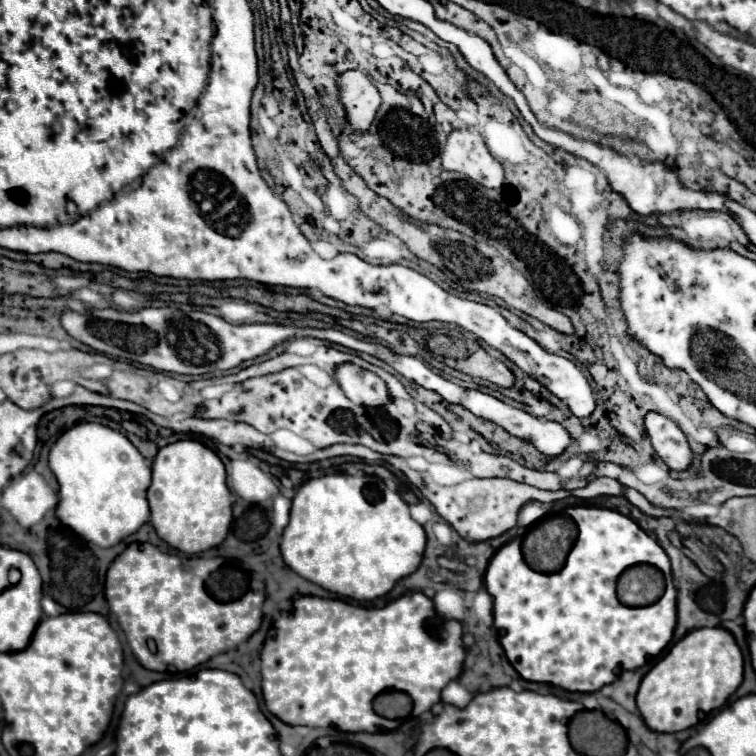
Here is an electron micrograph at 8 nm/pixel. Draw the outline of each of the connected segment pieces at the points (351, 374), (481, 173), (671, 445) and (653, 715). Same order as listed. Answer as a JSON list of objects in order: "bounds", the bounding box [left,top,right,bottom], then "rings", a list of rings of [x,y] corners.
[{"bounds":[336,364,390,408],"rings":[[[342,364],[336,370],[336,380],[342,386],[344,394],[358,406],[378,408],[390,400],[386,382],[374,372],[362,370],[354,364]]]},{"bounds":[442,130,504,188],"rings":[[[454,130],[442,150],[446,170],[462,172],[486,188],[504,184],[502,164],[488,152],[484,138],[474,130]]]},{"bounds":[644,412,694,470],"rings":[[[648,412],[644,418],[644,424],[656,454],[668,464],[668,468],[672,470],[690,468],[694,454],[688,446],[684,432],[670,418],[656,412]]]},{"bounds":[636,628,744,734],"rings":[[[724,628],[692,630],[642,678],[636,706],[650,730],[662,734],[680,732],[696,726],[700,714],[718,710],[742,684],[742,674],[744,658],[730,632]]]}]

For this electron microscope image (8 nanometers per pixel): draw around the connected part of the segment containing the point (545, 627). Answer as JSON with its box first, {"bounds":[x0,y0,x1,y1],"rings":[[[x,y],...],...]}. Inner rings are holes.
{"bounds":[484,506,676,692],"rings":[[[574,506],[574,508],[568,508],[566,514],[576,522],[578,526],[578,540],[574,544],[574,548],[570,550],[568,558],[566,558],[566,564],[560,572],[554,572],[554,574],[542,574],[542,572],[534,572],[532,568],[528,568],[528,564],[524,562],[522,558],[522,552],[520,552],[520,540],[512,540],[508,544],[504,544],[490,560],[488,568],[486,568],[486,574],[484,574],[484,586],[488,590],[488,594],[494,598],[494,628],[498,630],[498,636],[500,636],[500,644],[504,648],[504,654],[506,658],[510,660],[510,664],[514,666],[514,670],[524,678],[524,680],[530,680],[530,682],[544,682],[544,684],[552,684],[552,686],[558,686],[562,690],[568,690],[568,692],[596,692],[600,690],[602,686],[606,684],[612,684],[614,680],[618,680],[622,674],[630,672],[630,670],[636,670],[640,668],[646,658],[650,656],[658,656],[666,646],[668,642],[672,640],[672,634],[674,634],[674,626],[676,626],[676,590],[674,590],[674,584],[672,584],[672,576],[670,576],[670,560],[666,556],[666,552],[634,522],[630,520],[628,516],[620,514],[620,512],[614,512],[614,510],[604,510],[604,508],[588,508],[588,506]],[[632,564],[652,564],[656,566],[658,570],[664,572],[664,576],[670,576],[670,598],[662,598],[658,602],[654,602],[652,606],[646,606],[646,608],[628,608],[628,606],[622,606],[616,598],[616,578],[620,576],[620,570],[632,566]]]}

